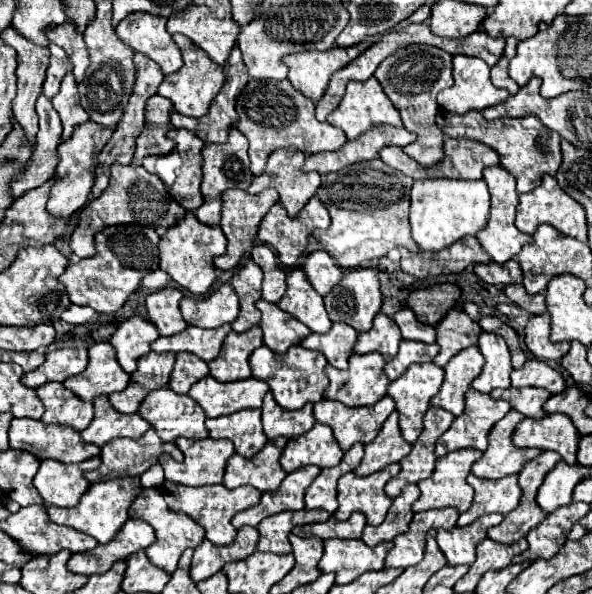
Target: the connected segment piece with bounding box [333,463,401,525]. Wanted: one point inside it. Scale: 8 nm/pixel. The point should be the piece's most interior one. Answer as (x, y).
(364, 494)

